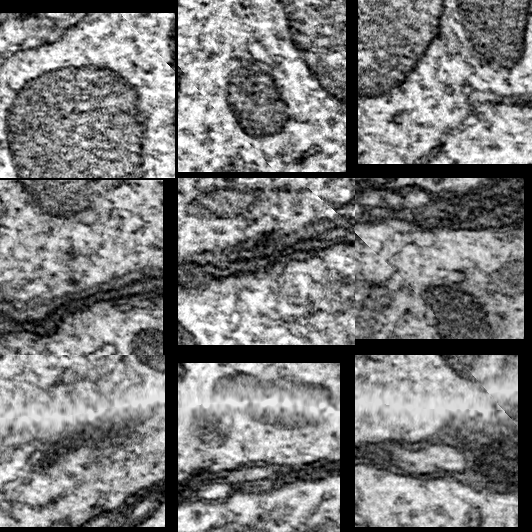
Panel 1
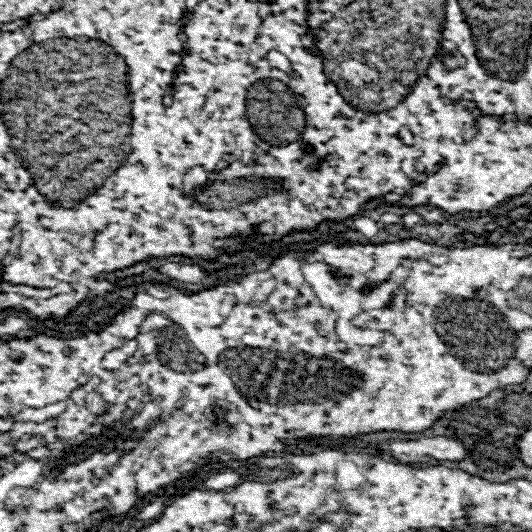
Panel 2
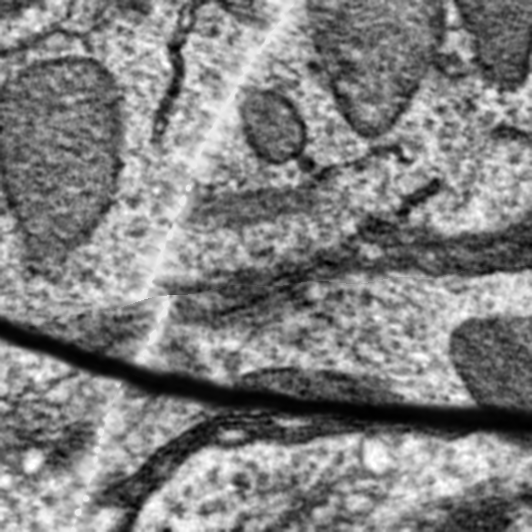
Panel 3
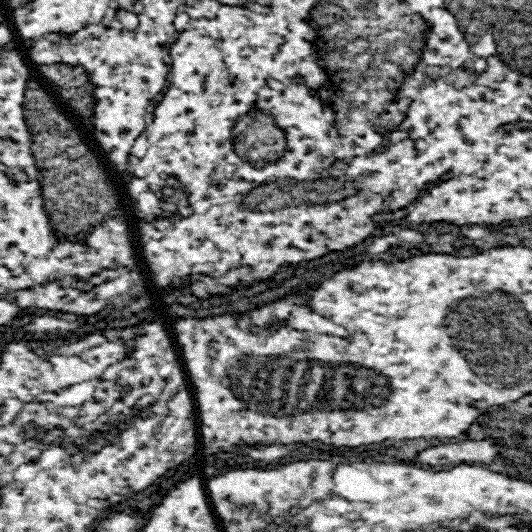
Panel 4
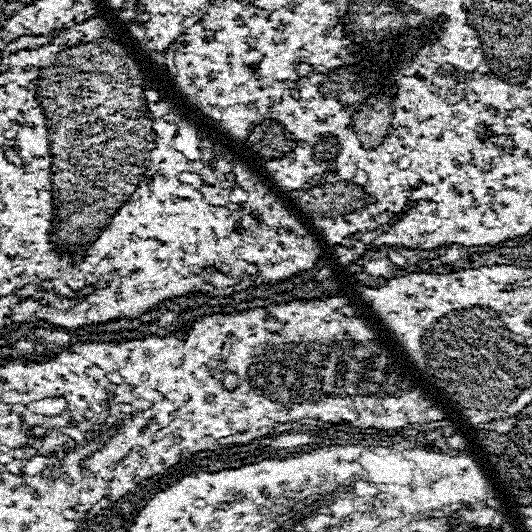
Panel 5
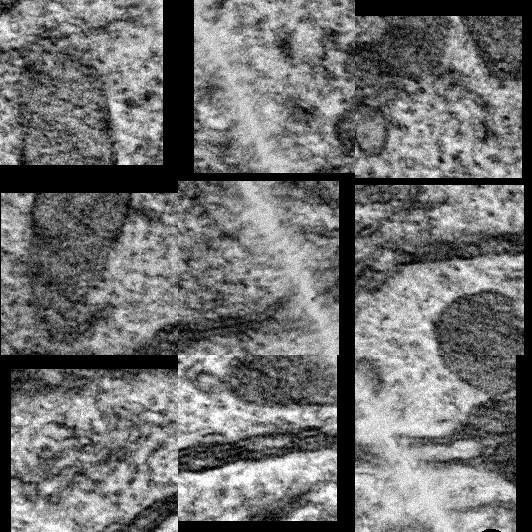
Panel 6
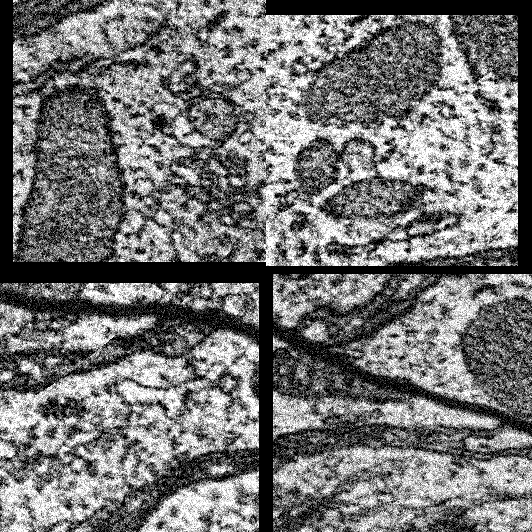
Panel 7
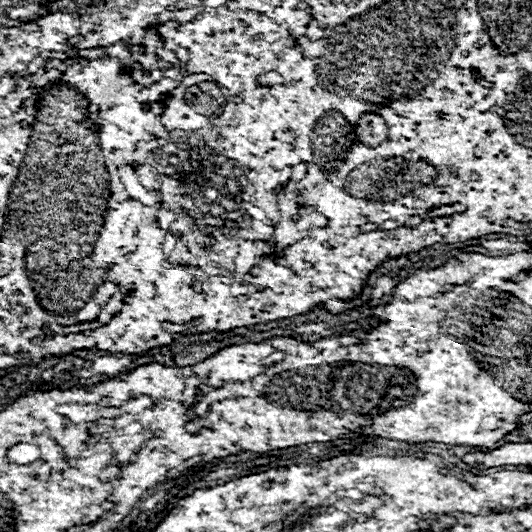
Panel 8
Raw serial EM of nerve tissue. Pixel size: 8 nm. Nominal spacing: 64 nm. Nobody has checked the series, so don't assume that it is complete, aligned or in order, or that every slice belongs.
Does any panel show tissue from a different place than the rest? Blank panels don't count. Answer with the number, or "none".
none

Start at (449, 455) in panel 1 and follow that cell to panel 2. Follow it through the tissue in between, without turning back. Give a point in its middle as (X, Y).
(425, 449)

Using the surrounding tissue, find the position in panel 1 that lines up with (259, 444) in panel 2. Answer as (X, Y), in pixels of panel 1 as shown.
(250, 453)

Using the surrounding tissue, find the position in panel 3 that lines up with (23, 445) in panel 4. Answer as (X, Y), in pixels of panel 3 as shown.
(7, 452)

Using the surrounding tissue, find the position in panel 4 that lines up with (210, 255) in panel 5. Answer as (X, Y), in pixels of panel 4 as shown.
(185, 269)

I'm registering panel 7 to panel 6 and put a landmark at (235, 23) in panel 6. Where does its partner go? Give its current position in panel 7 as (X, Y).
(224, 48)

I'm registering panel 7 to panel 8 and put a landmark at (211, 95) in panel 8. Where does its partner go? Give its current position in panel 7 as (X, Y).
(224, 113)

